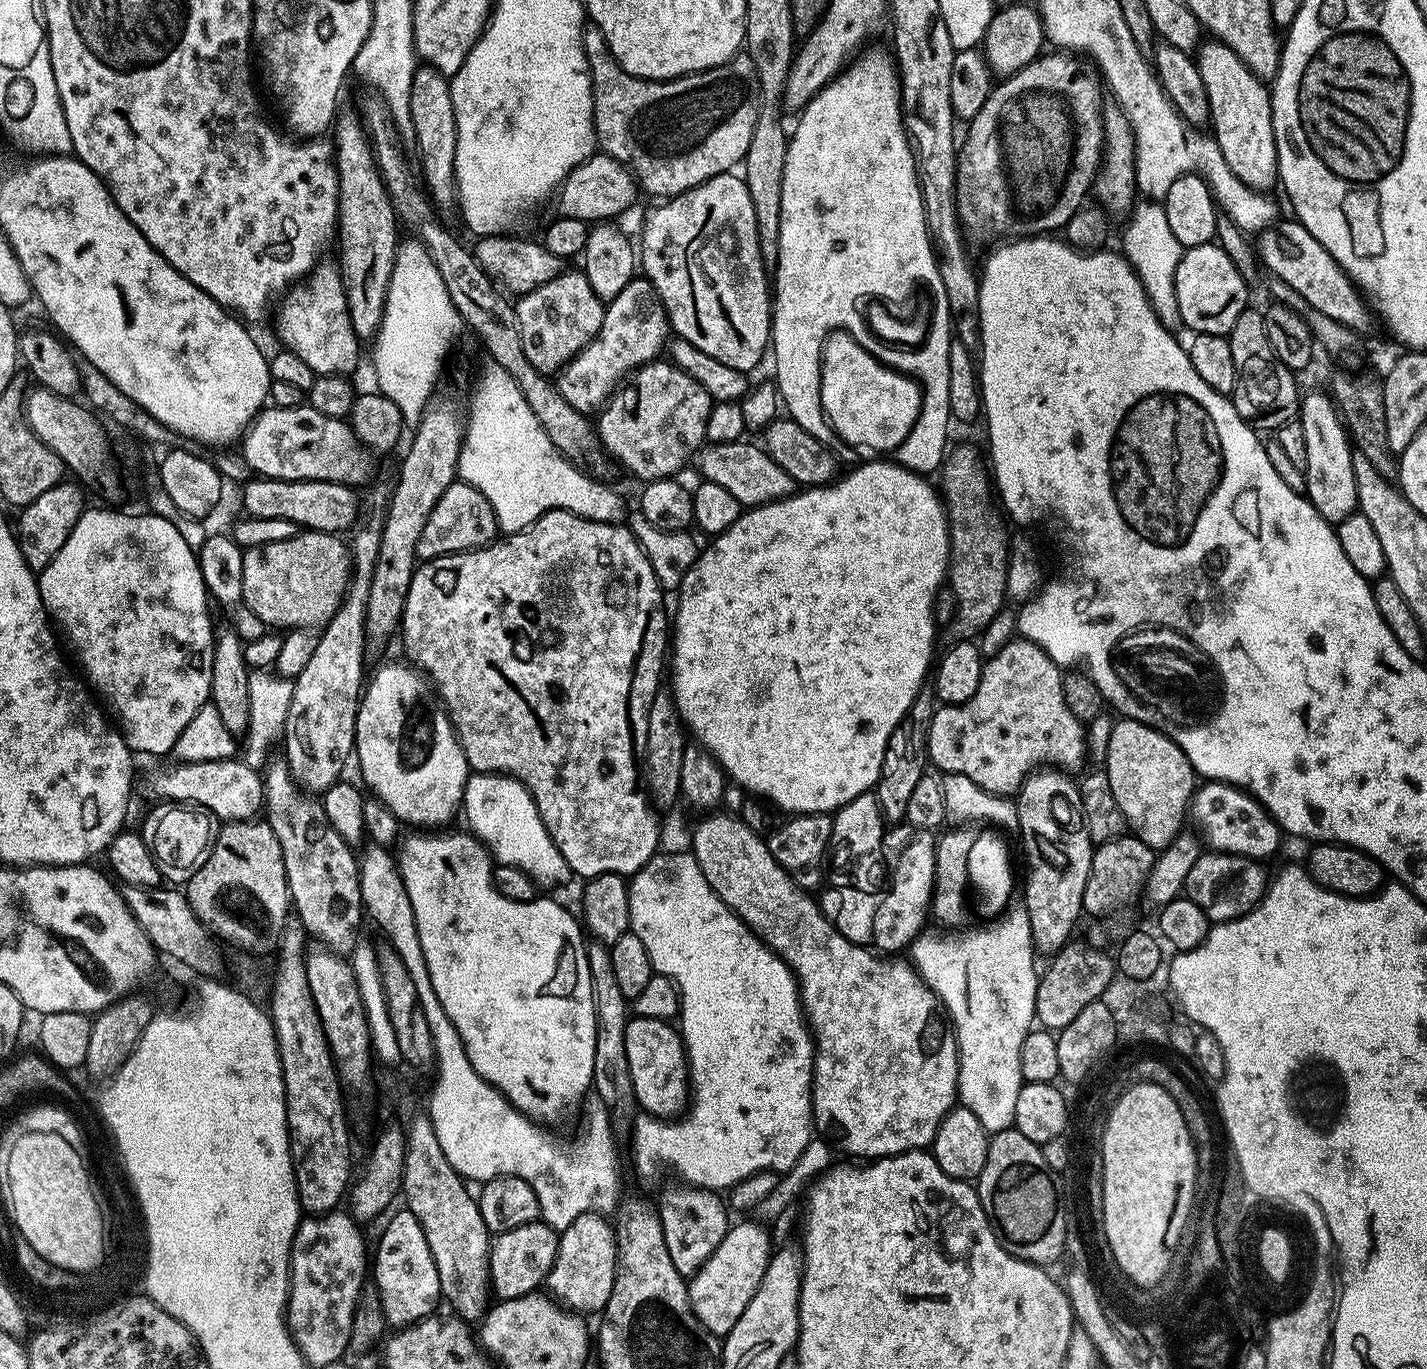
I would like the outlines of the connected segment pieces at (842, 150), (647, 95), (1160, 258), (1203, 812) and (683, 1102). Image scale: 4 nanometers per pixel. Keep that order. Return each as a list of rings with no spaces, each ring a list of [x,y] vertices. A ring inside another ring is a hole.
[[[866,52],[857,55],[835,80],[830,81],[802,109],[796,133],[791,133],[788,141],[786,166],[782,174],[782,226],[778,262],[774,269],[770,337],[770,352],[776,355],[774,383],[783,411],[790,419],[798,422],[806,434],[814,434],[818,442],[835,449],[838,437],[824,416],[820,401],[820,369],[824,340],[836,329],[844,329],[881,363],[919,381],[923,389],[921,412],[905,440],[894,451],[894,460],[912,472],[932,474],[943,465],[949,447],[948,424],[952,420],[950,346],[954,329],[948,313],[946,286],[942,286],[932,239],[926,230],[922,194],[916,177],[916,159],[904,126],[896,62],[889,53],[887,56],[884,52]],[[916,280],[928,280],[936,291],[936,344],[928,344],[928,349],[918,354],[888,352],[885,348],[870,346],[868,332],[864,332],[856,316],[856,296],[864,296],[864,292],[876,292],[876,296],[904,296]]]
[[[591,22],[584,25],[584,53],[586,62],[590,70],[592,79],[592,97],[594,98],[594,126],[596,127],[596,143],[599,151],[605,156],[614,158],[618,163],[623,164],[629,172],[636,178],[637,185],[644,188],[652,196],[664,196],[660,198],[671,198],[680,196],[684,192],[689,192],[691,188],[697,188],[702,182],[706,182],[715,176],[721,176],[724,172],[732,172],[733,169],[743,161],[750,138],[754,138],[754,122],[756,121],[756,111],[760,108],[760,83],[758,74],[754,70],[754,62],[747,54],[737,54],[722,66],[711,68],[705,72],[691,72],[685,76],[675,76],[672,80],[643,80],[640,76],[632,76],[623,68],[612,56],[612,51],[608,48],[606,38],[602,30]]]
[[[1147,198],[1137,199],[1132,205],[1132,211],[1127,220],[1122,255],[1138,274],[1156,317],[1168,329],[1179,329],[1181,327],[1180,311],[1178,310],[1178,294],[1174,290],[1174,278],[1178,270],[1178,262],[1184,257],[1184,248],[1170,231],[1170,222],[1166,219],[1164,205]]]
[[[1220,780],[1201,783],[1192,793],[1190,820],[1200,827],[1203,843],[1214,852],[1229,852],[1251,860],[1268,862],[1280,848],[1280,823],[1249,792]]]
[[[641,1016],[629,1019],[626,1026],[626,1062],[630,1062],[636,1103],[647,1115],[676,1118],[685,1111],[690,1100],[686,1049],[679,1031],[669,1021]]]

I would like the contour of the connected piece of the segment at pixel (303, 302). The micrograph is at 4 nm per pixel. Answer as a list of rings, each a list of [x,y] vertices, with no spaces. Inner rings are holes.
[[[335,263],[317,264],[307,279],[288,289],[283,300],[284,305],[281,306],[280,313],[276,316],[276,332],[280,335],[281,342],[284,343],[281,345],[287,351],[298,354],[298,358],[302,358],[302,362],[306,362],[306,366],[310,366],[310,370],[314,370],[317,376],[352,374],[356,363],[360,360],[362,340],[356,336],[354,326],[351,325],[339,267]]]

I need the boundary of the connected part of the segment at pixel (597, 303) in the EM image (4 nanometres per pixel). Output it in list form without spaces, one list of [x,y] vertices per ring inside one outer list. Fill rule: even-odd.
[[[565,270],[550,282],[523,293],[514,307],[522,350],[530,365],[541,374],[556,374],[583,352],[584,347],[598,334],[606,304],[598,298],[598,294],[594,294],[594,286],[590,286],[583,271]]]

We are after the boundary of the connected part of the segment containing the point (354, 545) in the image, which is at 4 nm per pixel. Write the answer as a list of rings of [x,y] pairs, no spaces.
[[[376,488],[371,492],[370,504],[373,510],[361,517],[348,544],[351,566],[343,602],[334,618],[321,631],[313,657],[302,674],[294,680],[284,733],[284,760],[296,783],[312,794],[322,794],[341,779],[344,762],[355,749],[356,714],[364,688],[364,648],[368,646],[365,638],[365,610],[374,564],[381,546],[385,517],[383,510],[389,499],[386,488]]]

